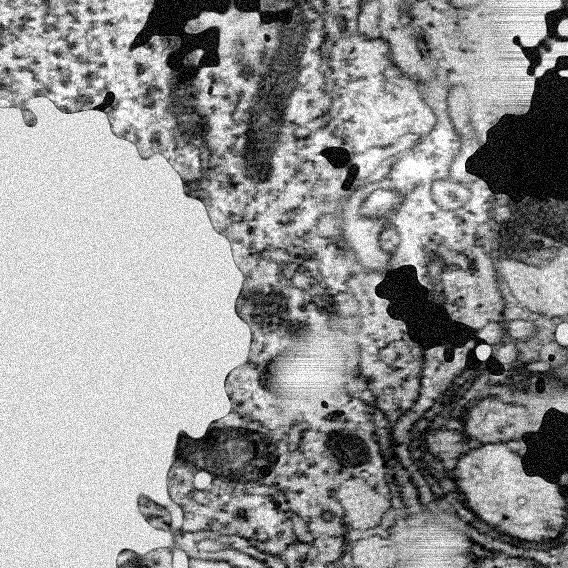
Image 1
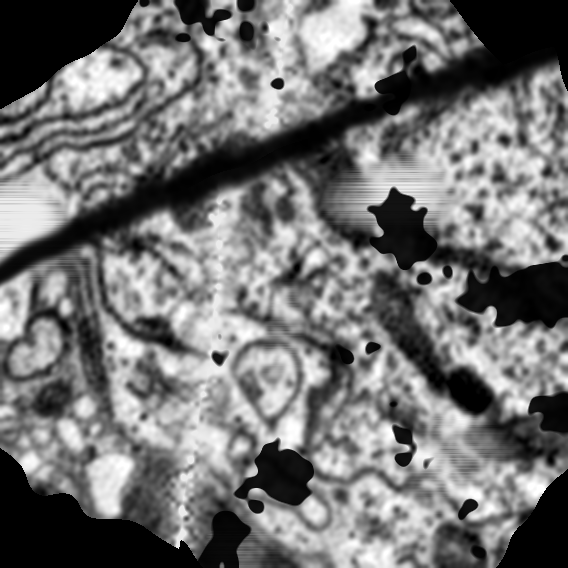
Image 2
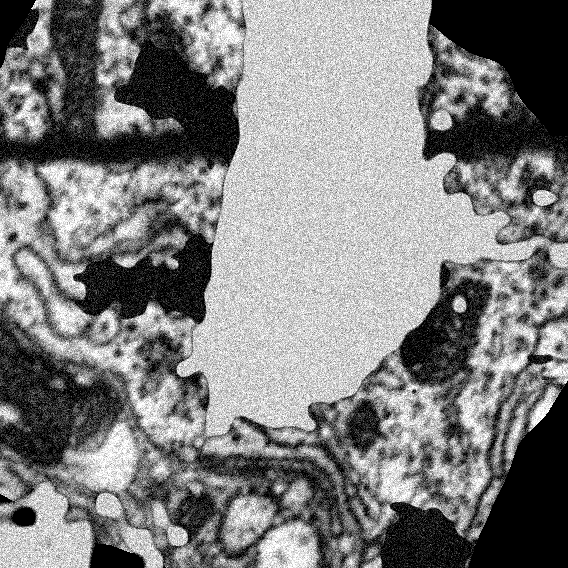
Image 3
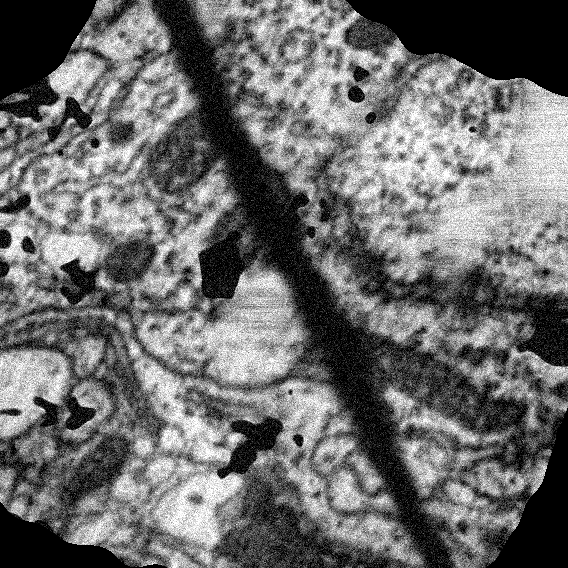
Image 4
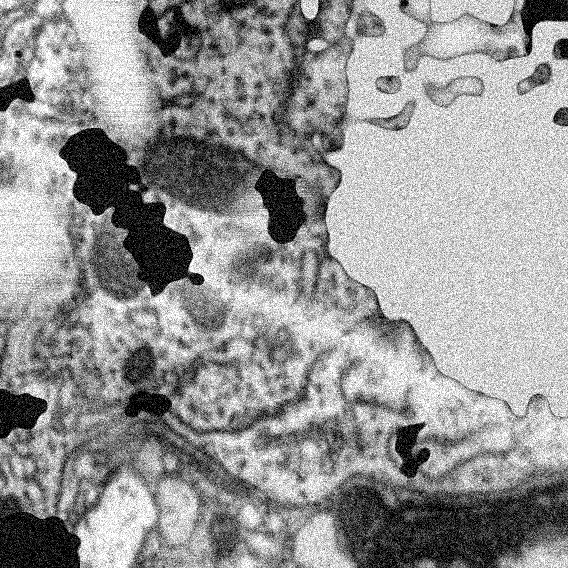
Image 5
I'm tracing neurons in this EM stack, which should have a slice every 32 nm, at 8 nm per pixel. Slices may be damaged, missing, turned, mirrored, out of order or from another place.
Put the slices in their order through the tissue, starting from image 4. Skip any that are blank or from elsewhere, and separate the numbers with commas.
4, 1, 3, 5, 2

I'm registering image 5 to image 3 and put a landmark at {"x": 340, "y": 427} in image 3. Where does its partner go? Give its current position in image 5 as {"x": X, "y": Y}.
{"x": 156, "y": 381}

